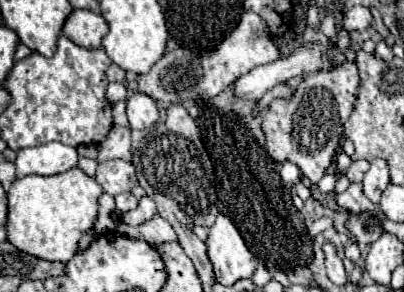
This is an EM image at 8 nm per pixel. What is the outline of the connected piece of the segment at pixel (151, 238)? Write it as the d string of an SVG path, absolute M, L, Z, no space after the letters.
M155 215L151 221L145 221L137 227L129 227L125 223L119 223L119 233L129 239L143 239L151 245L161 245L165 241L177 241L173 227L161 215Z

